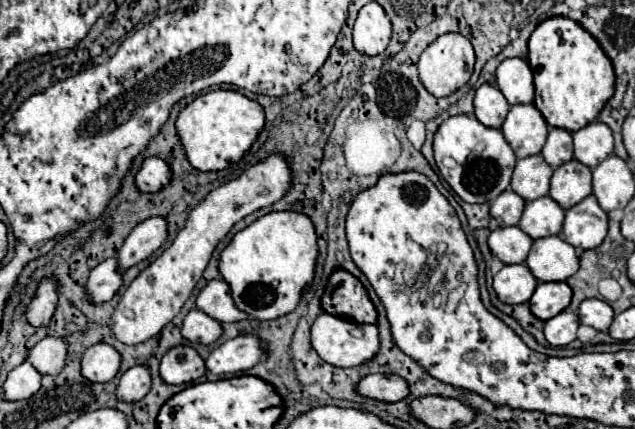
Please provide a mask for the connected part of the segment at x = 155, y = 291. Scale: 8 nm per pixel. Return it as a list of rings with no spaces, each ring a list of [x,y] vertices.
[[[272,156],[266,162],[246,170],[240,178],[212,190],[204,202],[190,212],[186,226],[178,232],[172,246],[164,250],[162,256],[156,258],[144,272],[140,272],[140,276],[136,276],[128,286],[112,314],[114,336],[124,344],[140,344],[148,338],[154,338],[180,312],[204,268],[208,266],[218,242],[238,220],[280,200],[290,190],[290,174],[288,162],[282,156]]]

